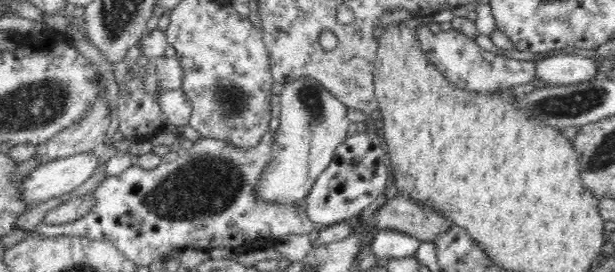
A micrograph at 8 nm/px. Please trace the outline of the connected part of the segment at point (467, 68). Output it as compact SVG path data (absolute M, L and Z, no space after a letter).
M427 25L415 28L421 48L429 62L437 66L437 70L453 85L459 89L475 92L503 92L507 88L527 85L536 79L536 62L517 60L501 56L481 48L471 34L453 33L435 34Z

